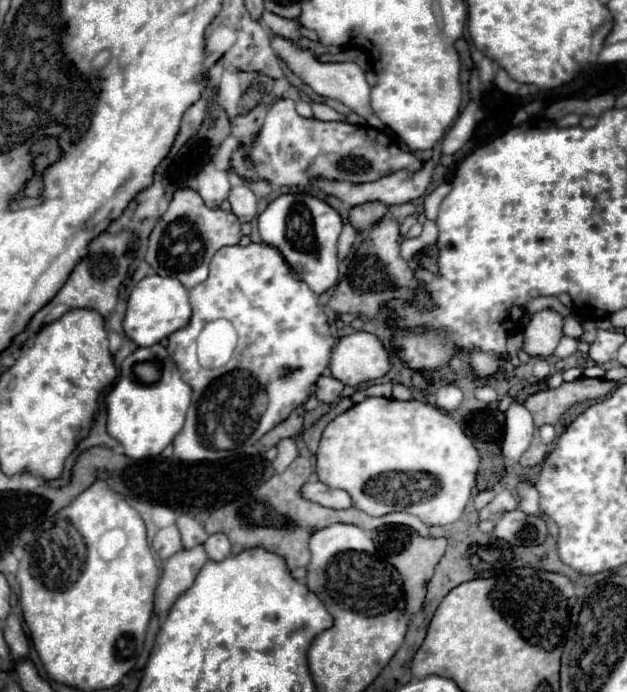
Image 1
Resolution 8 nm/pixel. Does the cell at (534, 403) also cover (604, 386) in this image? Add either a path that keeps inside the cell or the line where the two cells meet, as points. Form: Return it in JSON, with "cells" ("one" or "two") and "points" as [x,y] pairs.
{"cells":"one","points":[[567,393]]}

